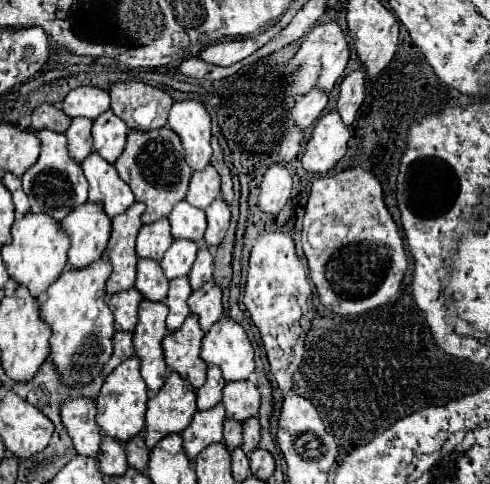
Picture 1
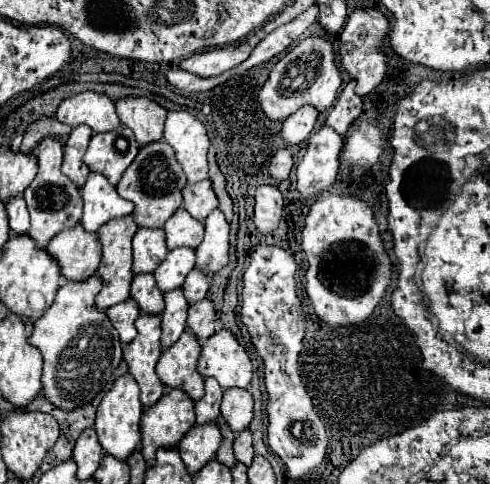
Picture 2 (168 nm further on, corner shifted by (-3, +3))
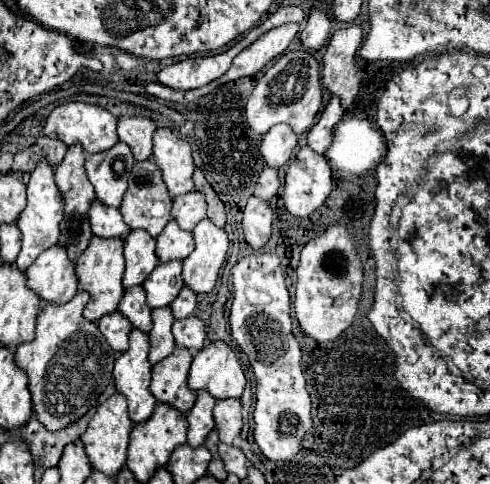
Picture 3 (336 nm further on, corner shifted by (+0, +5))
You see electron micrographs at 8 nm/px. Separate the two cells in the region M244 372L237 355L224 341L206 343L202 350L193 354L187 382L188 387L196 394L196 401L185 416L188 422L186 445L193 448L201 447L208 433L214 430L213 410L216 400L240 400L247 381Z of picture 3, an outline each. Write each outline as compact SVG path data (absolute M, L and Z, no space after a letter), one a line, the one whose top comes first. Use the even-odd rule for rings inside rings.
M224 341L209 342L193 354L188 387L192 392L208 391L215 400L240 400L247 381L244 372L228 344Z
M208 391L195 392L196 401L185 418L188 422L187 441L189 447L198 448L205 443L210 431L214 430L213 410L216 400Z

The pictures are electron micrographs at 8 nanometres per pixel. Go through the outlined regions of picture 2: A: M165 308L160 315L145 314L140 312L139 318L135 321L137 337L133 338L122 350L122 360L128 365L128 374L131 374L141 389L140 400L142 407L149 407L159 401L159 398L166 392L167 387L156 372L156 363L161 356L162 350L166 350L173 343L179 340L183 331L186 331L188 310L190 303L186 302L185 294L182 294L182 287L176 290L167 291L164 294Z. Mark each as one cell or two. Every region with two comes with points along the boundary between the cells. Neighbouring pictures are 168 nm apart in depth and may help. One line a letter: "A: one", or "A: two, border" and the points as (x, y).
A: two, border (160, 315), (160, 345), (162, 349)

